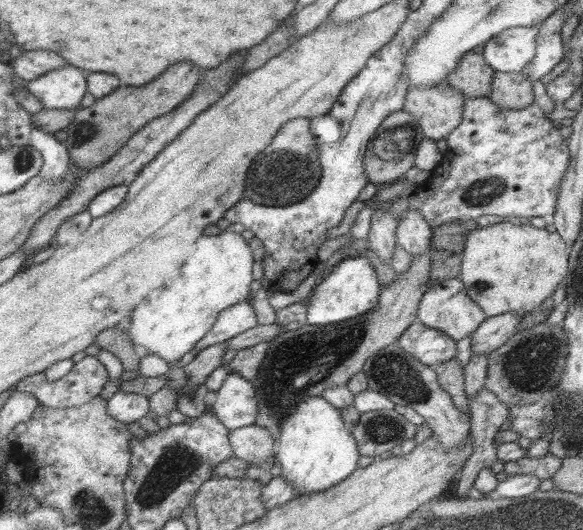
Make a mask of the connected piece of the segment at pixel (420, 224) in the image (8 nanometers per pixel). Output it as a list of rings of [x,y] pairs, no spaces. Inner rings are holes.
[[[414,209],[404,211],[397,220],[395,244],[410,256],[424,254],[431,241],[431,227]]]

